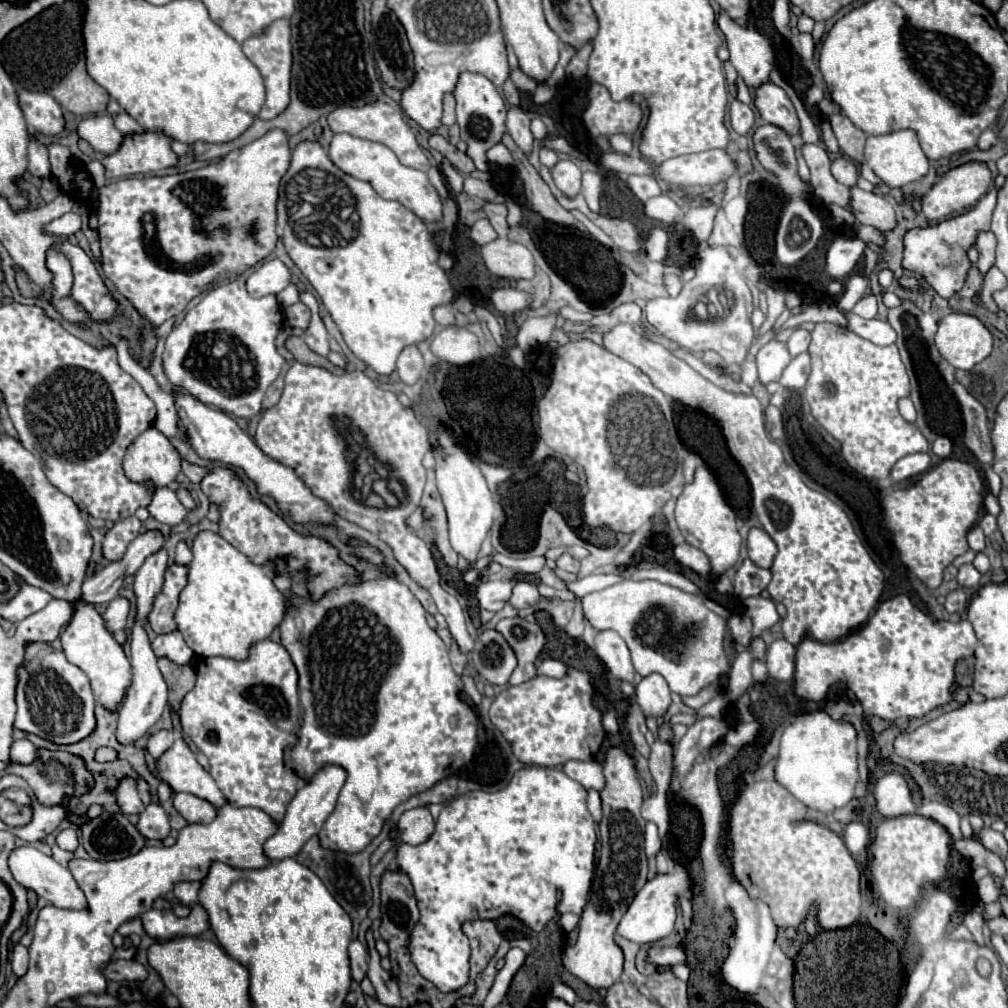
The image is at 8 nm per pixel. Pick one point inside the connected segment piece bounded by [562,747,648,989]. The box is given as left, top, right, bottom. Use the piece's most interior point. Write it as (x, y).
(621, 872)

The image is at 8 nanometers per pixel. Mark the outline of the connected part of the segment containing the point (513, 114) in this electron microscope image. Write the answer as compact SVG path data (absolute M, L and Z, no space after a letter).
M510 107L506 127L516 145L524 151L524 155L530 155L534 147L534 137L530 133L530 117L520 107Z

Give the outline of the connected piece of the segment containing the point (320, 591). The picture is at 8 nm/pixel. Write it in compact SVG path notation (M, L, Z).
M218 465L210 475L202 479L202 491L208 495L212 503L222 503L218 533L238 551L248 555L254 563L266 565L266 559L278 559L278 555L290 555L290 563L286 563L288 571L298 571L302 567L308 567L310 597L320 599L326 591L340 587L342 583L360 583L356 571L338 559L338 551L332 545L328 545L318 537L302 537L294 533L280 515L272 513L264 503L252 499L248 489L236 479L236 475L230 469Z

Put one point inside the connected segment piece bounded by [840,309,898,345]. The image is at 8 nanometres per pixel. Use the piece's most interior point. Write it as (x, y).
(880, 332)

